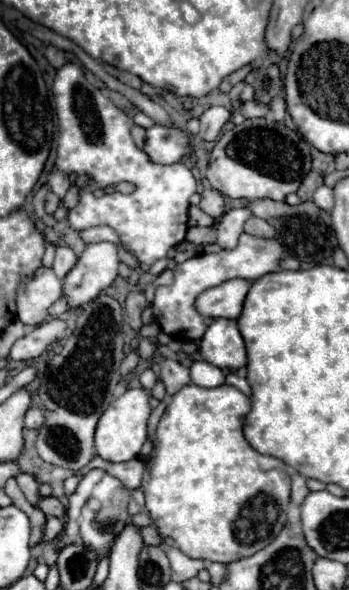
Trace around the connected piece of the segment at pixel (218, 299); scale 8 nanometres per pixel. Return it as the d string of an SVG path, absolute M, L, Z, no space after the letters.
M244 279L226 281L224 285L204 291L196 299L196 307L204 317L238 319L242 313L248 289L250 289L250 281L244 281Z

